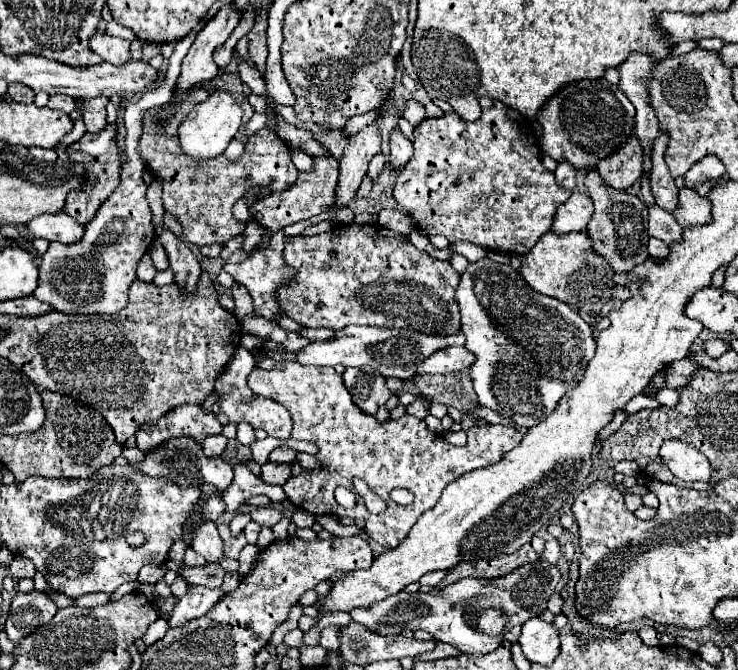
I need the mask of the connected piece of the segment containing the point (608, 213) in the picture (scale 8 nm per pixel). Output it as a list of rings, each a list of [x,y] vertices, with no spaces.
[[[598,169],[586,171],[584,185],[596,207],[592,221],[588,223],[588,233],[594,239],[594,249],[608,259],[608,263],[612,265],[616,273],[626,273],[634,265],[640,265],[648,257],[646,253],[646,247],[648,247],[648,209],[646,205],[634,193],[610,187],[600,177]]]

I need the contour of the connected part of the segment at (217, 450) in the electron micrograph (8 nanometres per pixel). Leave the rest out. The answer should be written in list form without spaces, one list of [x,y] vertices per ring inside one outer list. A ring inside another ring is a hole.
[[[208,435],[204,439],[202,447],[206,449],[206,455],[220,455],[226,447],[226,437],[224,435]]]

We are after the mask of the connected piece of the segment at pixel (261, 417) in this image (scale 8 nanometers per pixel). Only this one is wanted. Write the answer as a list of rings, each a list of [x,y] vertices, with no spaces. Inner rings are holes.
[[[240,347],[234,355],[234,359],[226,365],[226,369],[218,375],[216,383],[214,383],[214,391],[218,395],[216,405],[220,407],[220,411],[228,417],[228,423],[238,425],[240,421],[250,423],[254,429],[264,429],[270,437],[278,437],[278,439],[288,439],[290,437],[290,429],[292,429],[292,421],[290,421],[290,413],[276,401],[266,399],[262,395],[256,395],[248,385],[246,379],[250,375],[250,371],[254,369],[256,361],[252,357],[250,351],[246,351],[244,347]]]

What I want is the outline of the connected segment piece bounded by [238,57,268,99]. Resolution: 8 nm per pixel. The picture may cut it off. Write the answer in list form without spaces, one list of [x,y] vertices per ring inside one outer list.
[[[244,57],[238,59],[238,73],[242,77],[242,81],[252,89],[252,93],[258,93],[258,95],[264,95],[268,99],[268,93],[266,93],[266,83],[260,75],[260,71],[256,69],[256,65],[244,61]]]

